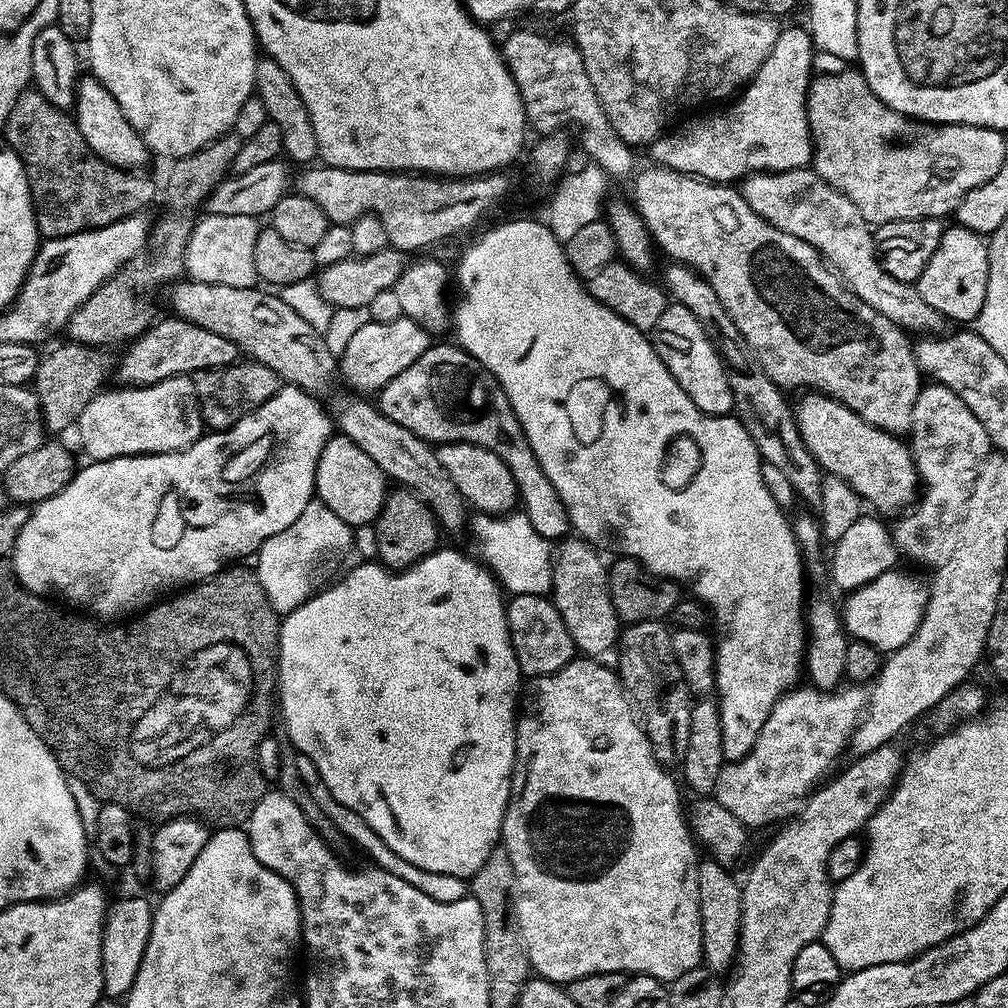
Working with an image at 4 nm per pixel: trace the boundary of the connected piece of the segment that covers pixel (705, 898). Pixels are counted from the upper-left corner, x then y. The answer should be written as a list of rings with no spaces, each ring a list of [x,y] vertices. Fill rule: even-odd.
[[[704,858],[698,863],[698,906],[702,922],[702,960],[717,974],[724,974],[737,963],[740,951],[740,927],[742,926],[741,881],[731,876],[729,869],[714,858]]]

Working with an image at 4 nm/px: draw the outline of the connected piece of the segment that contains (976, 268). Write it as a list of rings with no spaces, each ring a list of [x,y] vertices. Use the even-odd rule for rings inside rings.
[[[948,226],[938,242],[938,250],[934,250],[934,258],[926,262],[926,270],[922,270],[914,287],[922,302],[926,302],[926,306],[934,306],[941,317],[972,322],[982,310],[982,302],[986,298],[987,273],[988,246],[985,237],[968,228]]]

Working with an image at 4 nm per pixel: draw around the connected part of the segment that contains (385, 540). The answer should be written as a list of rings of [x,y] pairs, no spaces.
[[[396,486],[389,491],[379,516],[374,521],[376,528],[376,552],[379,563],[385,568],[403,570],[418,563],[430,553],[437,551],[441,543],[442,529],[436,515],[428,509],[423,500],[403,486]]]

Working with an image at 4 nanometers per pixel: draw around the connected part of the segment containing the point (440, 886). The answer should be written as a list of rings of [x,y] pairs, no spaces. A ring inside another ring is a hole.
[[[297,755],[296,765],[298,774],[302,774],[302,782],[308,788],[308,792],[316,799],[320,809],[332,819],[334,826],[340,831],[341,837],[348,839],[349,836],[372,859],[369,861],[373,865],[384,868],[390,874],[410,882],[410,886],[422,890],[422,894],[434,898],[434,902],[458,902],[470,894],[468,880],[458,878],[454,874],[434,874],[434,870],[422,870],[422,866],[414,866],[414,862],[406,862],[406,858],[398,858],[398,854],[394,854],[394,850],[390,850],[390,846],[386,846],[386,842],[382,842],[382,838],[378,838],[378,834],[374,834],[374,830],[370,830],[370,826],[362,817],[354,814],[354,810],[342,806],[342,802],[338,802],[338,798],[334,798],[334,794],[330,794],[326,782],[322,782],[322,774],[318,774],[318,766],[314,766],[314,762],[310,762],[310,758]]]

